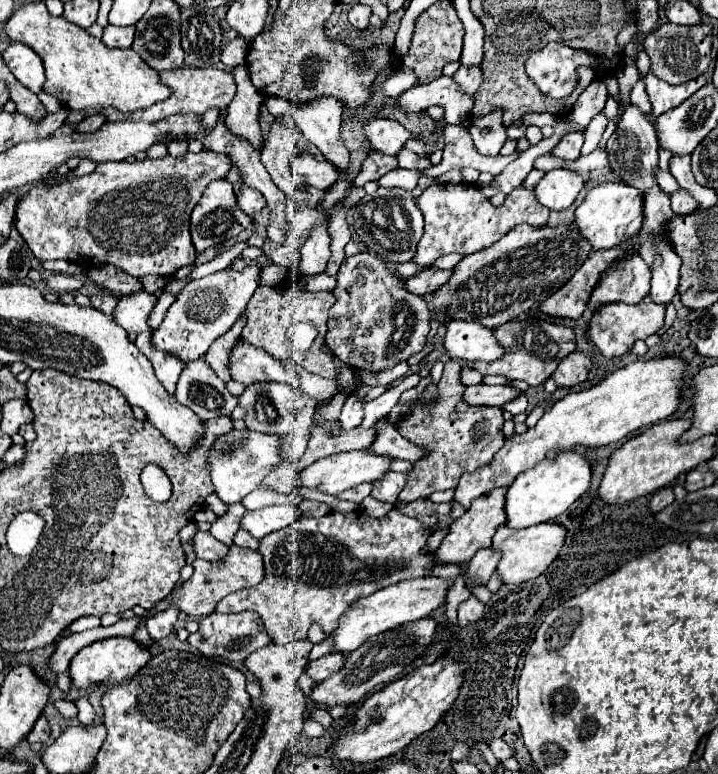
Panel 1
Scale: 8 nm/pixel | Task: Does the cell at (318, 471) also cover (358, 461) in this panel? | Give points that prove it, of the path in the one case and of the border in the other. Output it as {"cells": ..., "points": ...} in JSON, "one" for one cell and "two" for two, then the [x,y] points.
{"cells":"one","points":[[338,467]]}

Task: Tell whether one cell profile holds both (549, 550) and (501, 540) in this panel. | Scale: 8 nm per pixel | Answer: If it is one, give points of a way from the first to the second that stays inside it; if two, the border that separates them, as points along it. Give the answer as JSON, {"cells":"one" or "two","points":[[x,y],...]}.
{"cells":"one","points":[[506,545]]}

